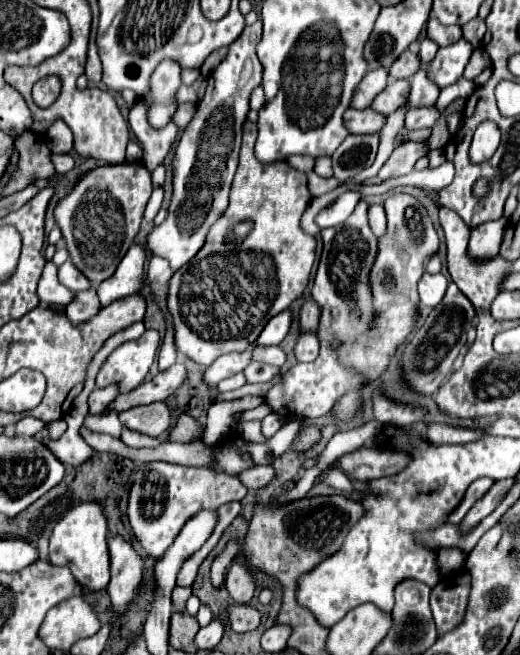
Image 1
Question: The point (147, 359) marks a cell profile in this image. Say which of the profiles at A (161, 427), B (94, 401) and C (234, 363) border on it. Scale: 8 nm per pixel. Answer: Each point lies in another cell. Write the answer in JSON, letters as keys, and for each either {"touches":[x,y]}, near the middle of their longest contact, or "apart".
{"A":"apart","B":{"touches":[108,386]},"C":"apart"}

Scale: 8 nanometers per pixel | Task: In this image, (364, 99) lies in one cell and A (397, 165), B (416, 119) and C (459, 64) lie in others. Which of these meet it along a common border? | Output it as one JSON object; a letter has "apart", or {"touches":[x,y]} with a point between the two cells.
{"A":"apart","B":"apart","C":"apart"}

